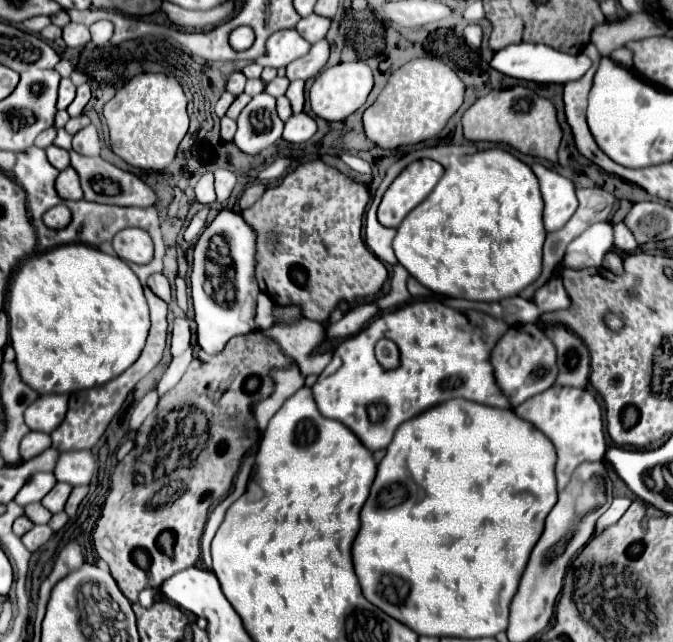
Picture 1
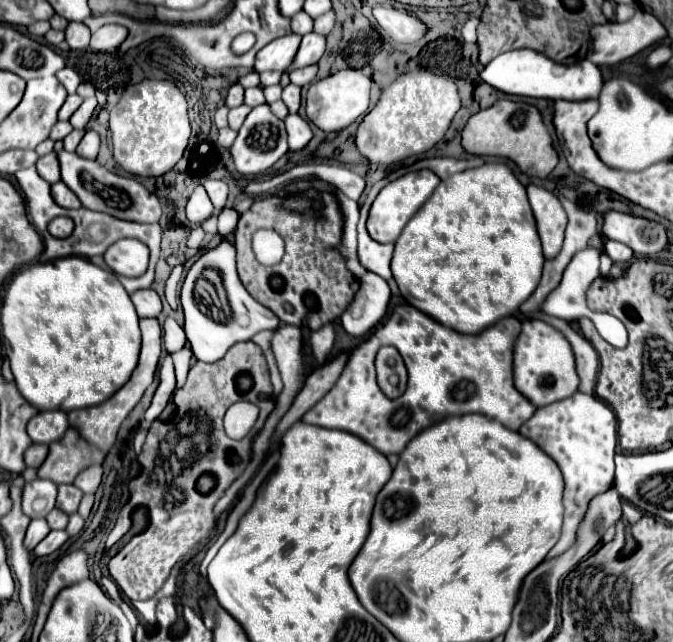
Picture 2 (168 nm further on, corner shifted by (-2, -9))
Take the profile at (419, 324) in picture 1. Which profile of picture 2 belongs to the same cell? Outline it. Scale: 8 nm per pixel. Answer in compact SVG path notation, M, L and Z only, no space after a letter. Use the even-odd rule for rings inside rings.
M399 305L389 319L351 353L339 381L301 421L349 431L385 455L401 453L417 433L449 415L481 413L511 431L519 431L537 409L513 383L513 345L519 331L521 323L515 317L505 317L479 335L463 335L443 327L411 305ZM383 345L393 345L409 371L407 391L399 399L385 397L375 381L375 355Z

